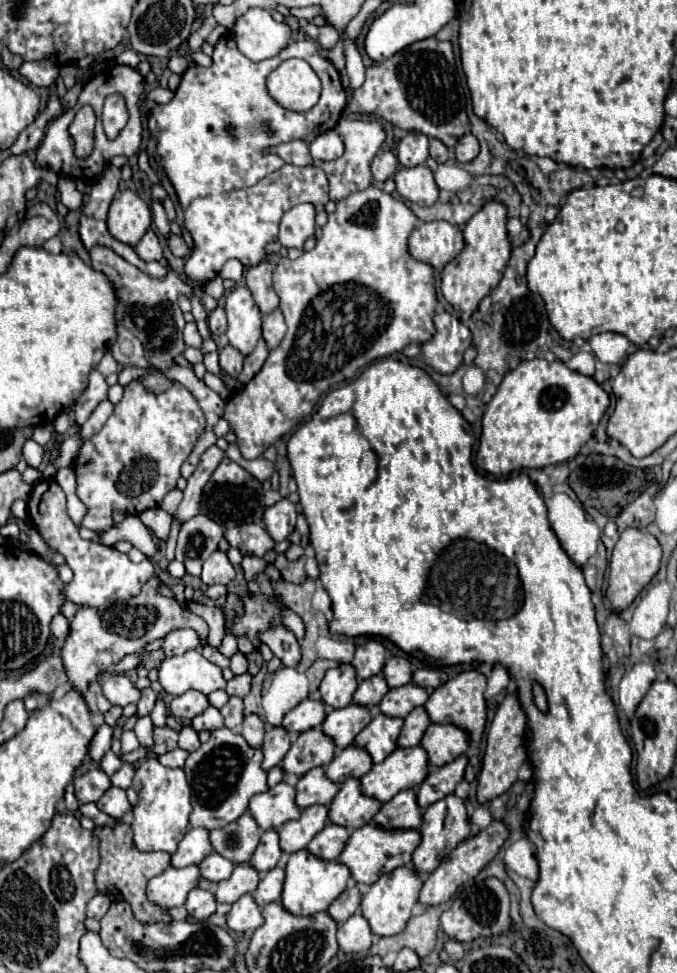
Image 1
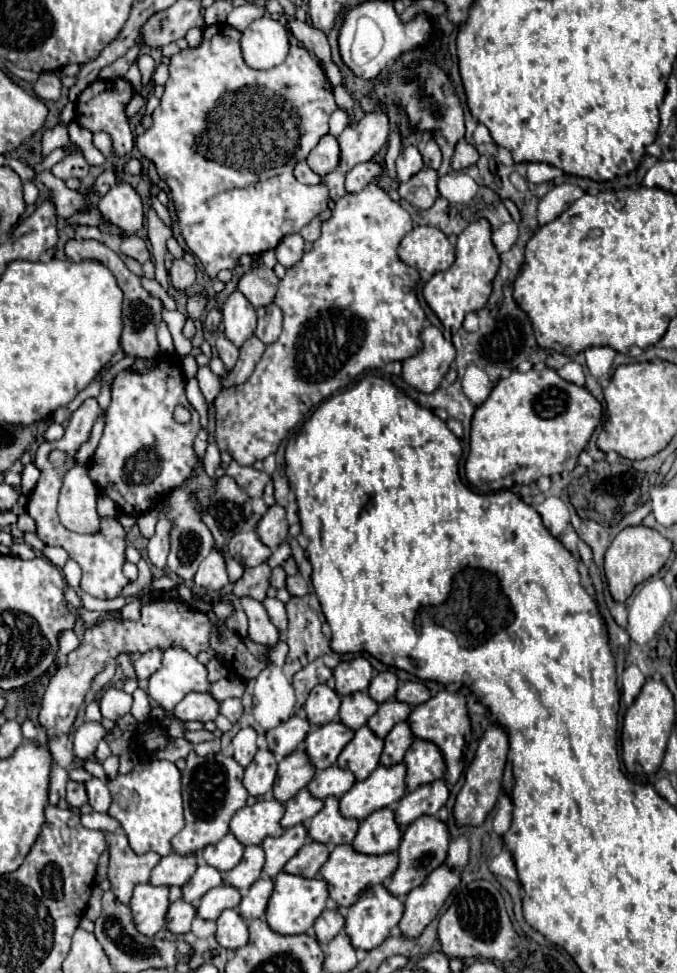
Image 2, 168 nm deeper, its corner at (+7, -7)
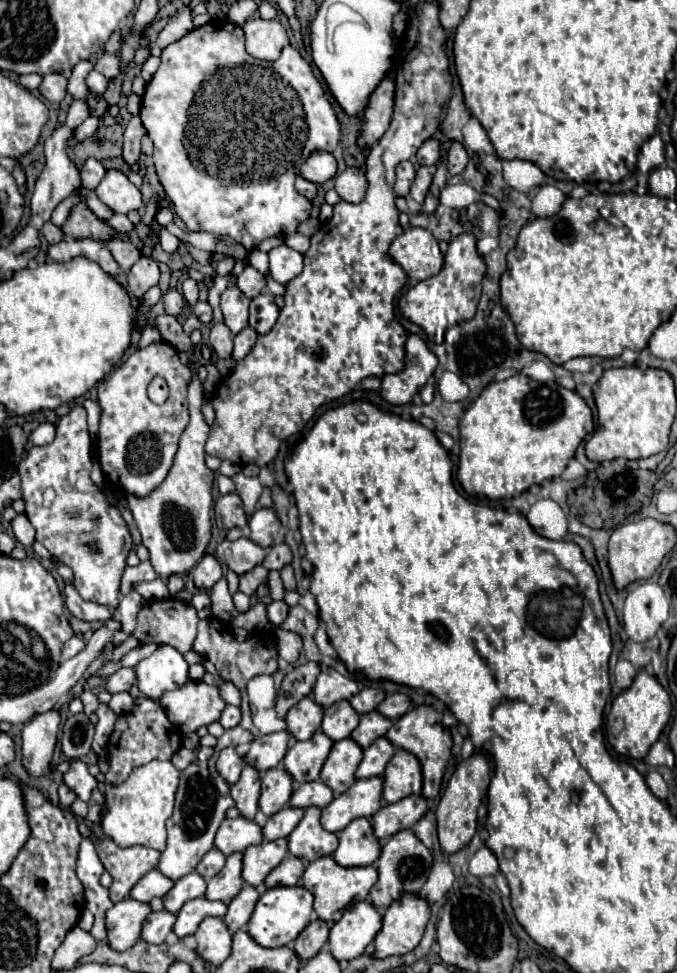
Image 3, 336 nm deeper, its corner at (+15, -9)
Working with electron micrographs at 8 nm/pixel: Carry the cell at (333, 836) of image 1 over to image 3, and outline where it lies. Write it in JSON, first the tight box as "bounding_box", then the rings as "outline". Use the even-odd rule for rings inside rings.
{"bounding_box":[264,856,304,888],"outline":[[[296,856],[284,858],[264,880],[266,888],[274,886],[296,886],[300,876],[304,874],[304,864],[302,860],[296,860]]]}

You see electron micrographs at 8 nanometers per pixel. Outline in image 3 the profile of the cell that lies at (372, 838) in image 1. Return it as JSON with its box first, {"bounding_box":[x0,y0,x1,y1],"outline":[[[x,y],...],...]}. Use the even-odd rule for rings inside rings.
{"bounding_box":[302,856,378,920],"outline":[[[322,856],[320,860],[314,860],[308,864],[302,876],[302,886],[314,896],[314,912],[318,914],[320,920],[330,920],[336,912],[344,910],[356,900],[366,900],[370,888],[376,884],[378,872],[374,866],[354,866],[354,868],[342,868],[338,866],[330,856]]]}

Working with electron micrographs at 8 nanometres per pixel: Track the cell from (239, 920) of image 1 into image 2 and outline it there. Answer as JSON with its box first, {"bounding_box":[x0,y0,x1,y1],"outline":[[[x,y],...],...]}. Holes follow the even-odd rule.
{"bounding_box":[216,908,248,950],"outline":[[[230,908],[220,914],[216,920],[218,930],[216,930],[216,940],[220,946],[228,950],[236,950],[248,942],[248,924],[246,920],[238,914],[238,910]]]}

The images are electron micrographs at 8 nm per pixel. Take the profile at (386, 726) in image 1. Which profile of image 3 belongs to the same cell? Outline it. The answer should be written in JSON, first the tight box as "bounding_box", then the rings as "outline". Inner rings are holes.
{"bounding_box":[320,738,362,796],"outline":[[[344,738],[334,742],[322,772],[320,772],[320,782],[332,788],[334,796],[340,796],[340,792],[346,792],[354,782],[356,782],[356,768],[362,760],[362,748],[352,740]]]}

